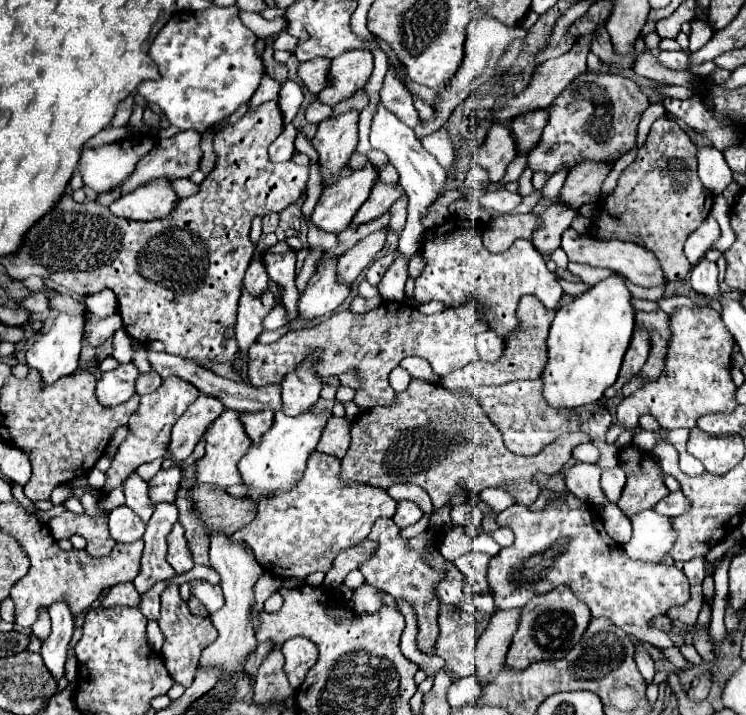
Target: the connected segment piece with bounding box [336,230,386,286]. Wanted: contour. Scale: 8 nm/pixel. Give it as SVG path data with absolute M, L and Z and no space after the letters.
M378 230L372 232L370 236L362 238L356 246L352 246L350 250L346 250L340 258L338 258L338 284L342 286L350 286L358 274L374 260L374 256L382 250L386 240L386 230Z

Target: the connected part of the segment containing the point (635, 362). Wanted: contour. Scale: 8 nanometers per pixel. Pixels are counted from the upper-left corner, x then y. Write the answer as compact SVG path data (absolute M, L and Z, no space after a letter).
M636 330L636 332L632 334L632 342L630 342L628 352L626 352L626 356L624 356L624 362L622 362L622 368L620 368L620 374L618 374L618 380L606 390L606 394L604 394L606 398L616 396L616 394L622 390L622 386L624 386L632 376L636 376L636 374L642 370L642 366L644 366L644 362L646 362L646 358L648 358L648 352L650 352L648 332Z

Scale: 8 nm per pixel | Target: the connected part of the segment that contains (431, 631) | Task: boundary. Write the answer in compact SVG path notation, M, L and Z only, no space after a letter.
M390 518L376 520L376 524L372 526L372 532L368 534L368 538L376 542L376 550L366 562L358 566L358 570L364 574L368 584L380 590L386 590L394 598L406 600L410 606L414 606L416 618L418 618L416 646L422 654L434 656L434 646L438 638L436 618L438 618L438 606L440 606L440 600L436 600L436 592L432 592L432 584L436 584L436 572L432 572L432 568L424 564L424 556L420 556L420 548L424 548L424 532L410 540L400 538L398 532L400 528L396 528L396 524Z

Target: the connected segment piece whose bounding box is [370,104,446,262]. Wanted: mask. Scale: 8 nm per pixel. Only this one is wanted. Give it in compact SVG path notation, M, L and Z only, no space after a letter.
M384 104L376 106L376 114L374 114L372 126L370 126L370 144L372 144L372 148L382 150L390 158L392 166L398 170L400 186L404 188L404 192L408 196L408 222L400 234L398 250L406 256L406 262L410 262L410 258L420 248L420 236L424 232L424 226L420 220L428 212L428 208L436 202L436 198L440 196L440 188L446 182L446 172L440 164L436 164L436 158L432 154L424 152L420 140L416 140L416 136L412 136L412 128L406 126L394 112L384 108Z

